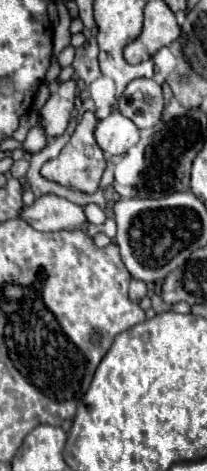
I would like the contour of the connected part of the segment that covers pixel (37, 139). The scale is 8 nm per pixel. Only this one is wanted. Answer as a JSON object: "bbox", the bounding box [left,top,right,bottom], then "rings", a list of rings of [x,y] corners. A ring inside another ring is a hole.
{"bbox":[20,127,46,153],"rings":[[[32,127],[30,133],[28,133],[28,137],[26,137],[26,141],[20,143],[20,147],[26,149],[28,153],[36,153],[36,151],[40,151],[44,145],[46,145],[46,137],[44,137],[44,133],[42,133],[40,127]]]}

